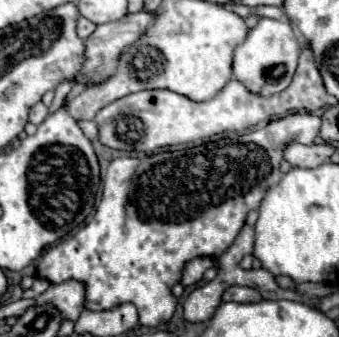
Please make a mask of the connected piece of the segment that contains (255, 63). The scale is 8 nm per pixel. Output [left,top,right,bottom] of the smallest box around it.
[234,19,300,95]

